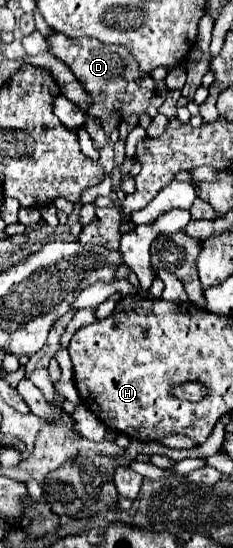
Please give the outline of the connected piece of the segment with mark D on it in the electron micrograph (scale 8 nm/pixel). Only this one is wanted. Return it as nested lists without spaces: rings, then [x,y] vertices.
[[[51,32],[47,42],[51,46],[51,54],[63,60],[73,70],[75,78],[83,84],[85,92],[93,96],[89,116],[97,116],[99,120],[113,114],[119,114],[121,118],[131,114],[147,114],[149,118],[157,116],[159,106],[165,102],[167,86],[165,82],[155,82],[149,74],[141,72],[127,48],[103,44],[95,38],[69,38],[59,32]]]

